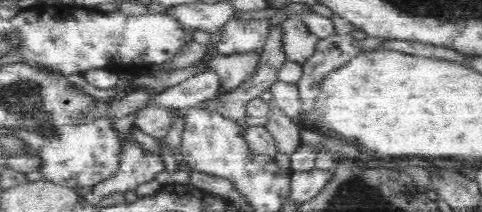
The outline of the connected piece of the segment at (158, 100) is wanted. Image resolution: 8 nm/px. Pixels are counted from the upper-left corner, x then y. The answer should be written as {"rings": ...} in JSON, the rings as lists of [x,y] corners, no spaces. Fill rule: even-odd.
{"rings":[[[205,69],[178,85],[153,95],[150,103],[156,107],[174,107],[182,111],[193,109],[196,105],[220,94],[222,78],[213,69]]]}

